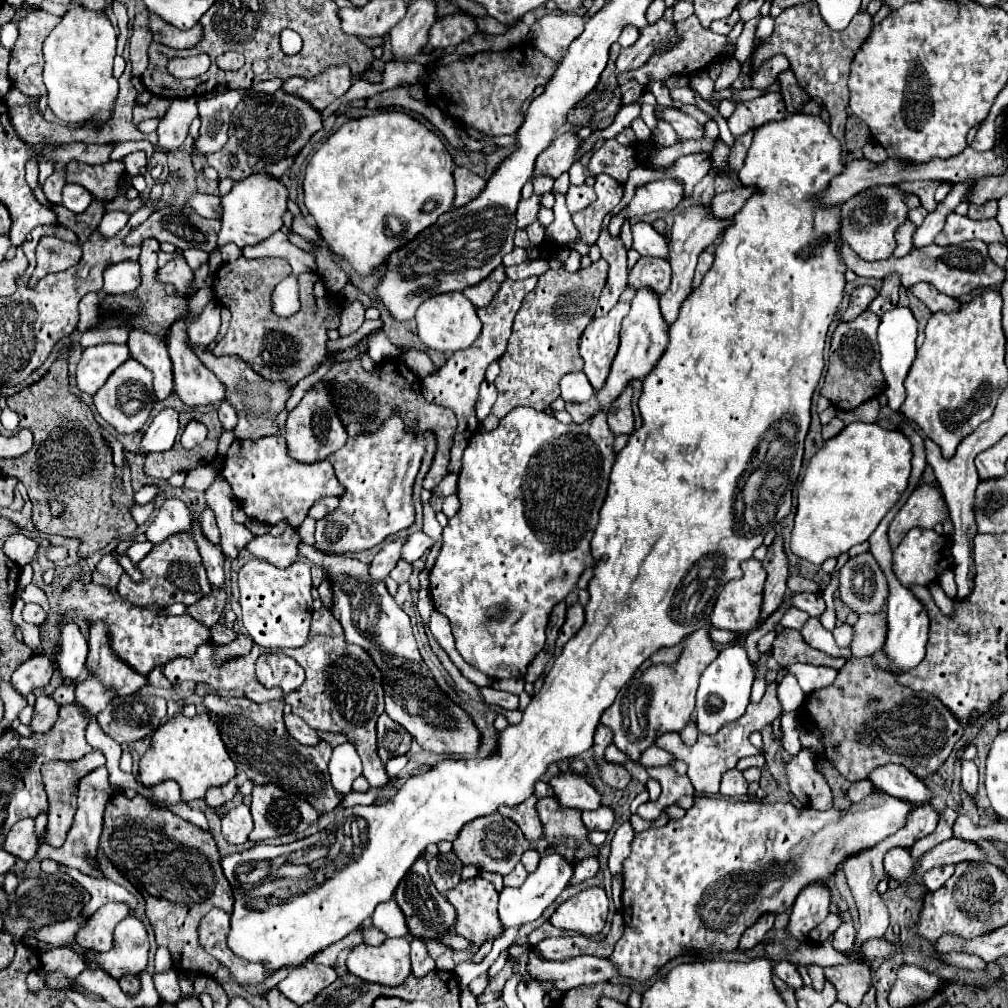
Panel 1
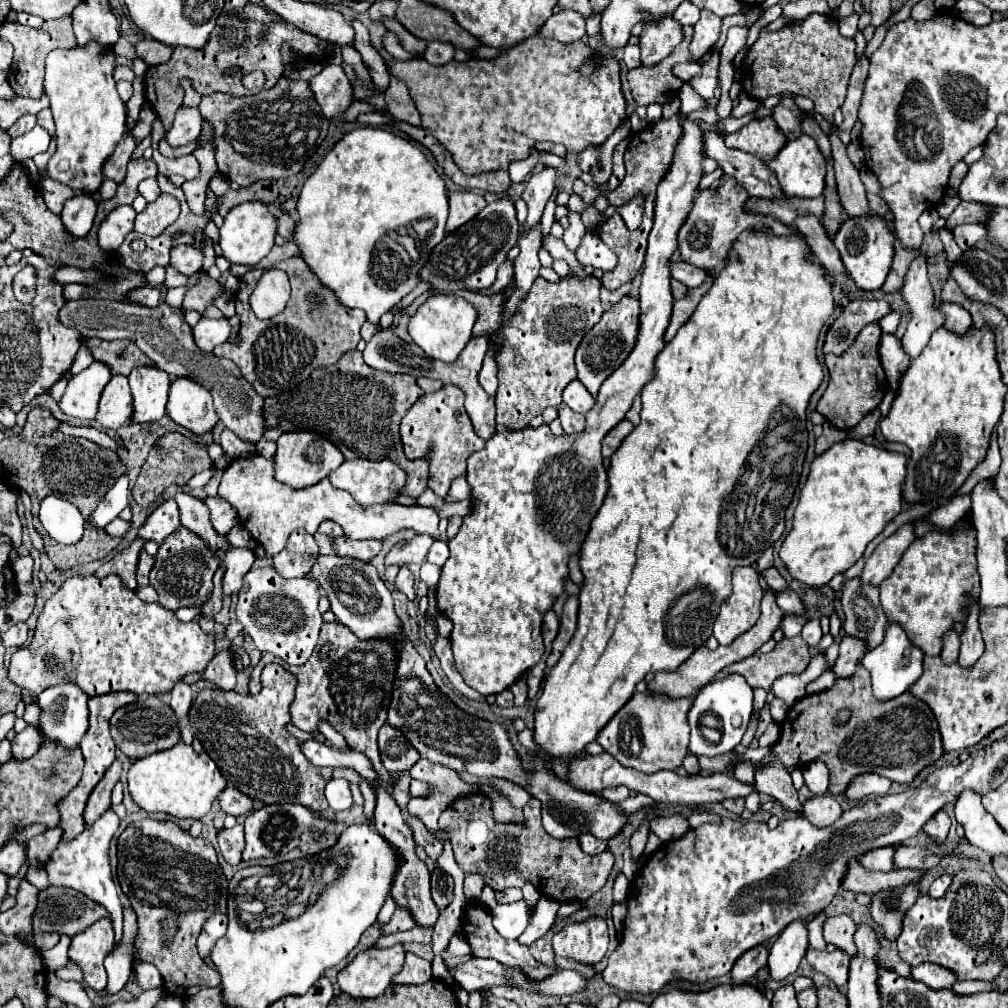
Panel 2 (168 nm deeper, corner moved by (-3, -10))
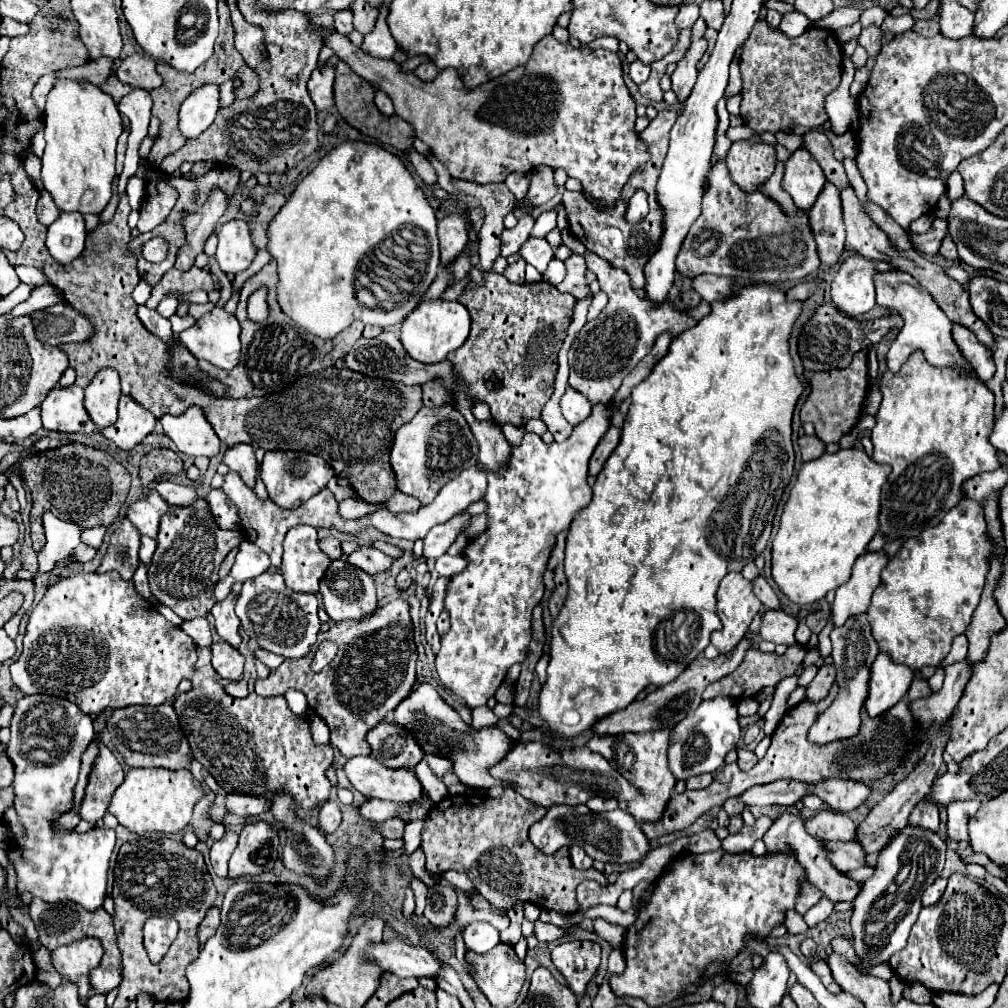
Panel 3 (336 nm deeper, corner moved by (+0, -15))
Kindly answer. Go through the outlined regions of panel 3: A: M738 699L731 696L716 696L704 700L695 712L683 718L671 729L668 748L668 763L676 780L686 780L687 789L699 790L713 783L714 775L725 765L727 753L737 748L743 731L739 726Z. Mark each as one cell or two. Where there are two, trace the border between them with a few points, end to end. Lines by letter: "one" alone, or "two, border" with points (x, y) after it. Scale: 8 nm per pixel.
A: two, border (714, 774), (706, 772), (691, 775), (685, 779)

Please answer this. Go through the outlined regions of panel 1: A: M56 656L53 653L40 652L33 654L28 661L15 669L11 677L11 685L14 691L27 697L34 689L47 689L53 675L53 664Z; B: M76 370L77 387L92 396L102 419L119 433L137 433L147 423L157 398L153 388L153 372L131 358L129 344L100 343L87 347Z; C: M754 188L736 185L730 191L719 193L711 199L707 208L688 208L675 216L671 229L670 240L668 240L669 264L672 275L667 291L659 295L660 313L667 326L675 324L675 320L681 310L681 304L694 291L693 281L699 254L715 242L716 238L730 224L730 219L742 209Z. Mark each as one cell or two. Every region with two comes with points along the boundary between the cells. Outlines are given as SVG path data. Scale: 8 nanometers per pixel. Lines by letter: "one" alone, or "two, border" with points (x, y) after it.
A: one
B: two, border (130, 359), (123, 362), (92, 396)
C: two, border (706, 209), (720, 219), (729, 219)

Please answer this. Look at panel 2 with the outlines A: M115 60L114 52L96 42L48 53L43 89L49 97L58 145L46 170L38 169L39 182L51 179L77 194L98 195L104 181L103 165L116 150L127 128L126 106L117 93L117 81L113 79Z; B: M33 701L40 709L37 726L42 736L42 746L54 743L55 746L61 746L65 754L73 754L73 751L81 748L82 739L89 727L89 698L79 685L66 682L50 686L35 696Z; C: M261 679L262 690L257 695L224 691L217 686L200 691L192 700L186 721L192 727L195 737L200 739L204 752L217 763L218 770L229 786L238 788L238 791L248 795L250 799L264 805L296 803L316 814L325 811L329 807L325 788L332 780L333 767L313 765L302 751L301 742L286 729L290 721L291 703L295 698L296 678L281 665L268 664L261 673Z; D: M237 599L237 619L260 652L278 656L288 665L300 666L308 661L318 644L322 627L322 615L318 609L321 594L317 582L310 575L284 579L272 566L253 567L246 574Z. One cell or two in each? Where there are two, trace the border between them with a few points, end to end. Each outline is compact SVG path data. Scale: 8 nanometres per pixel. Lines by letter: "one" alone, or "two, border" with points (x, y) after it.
A: one
B: one
C: one
D: one

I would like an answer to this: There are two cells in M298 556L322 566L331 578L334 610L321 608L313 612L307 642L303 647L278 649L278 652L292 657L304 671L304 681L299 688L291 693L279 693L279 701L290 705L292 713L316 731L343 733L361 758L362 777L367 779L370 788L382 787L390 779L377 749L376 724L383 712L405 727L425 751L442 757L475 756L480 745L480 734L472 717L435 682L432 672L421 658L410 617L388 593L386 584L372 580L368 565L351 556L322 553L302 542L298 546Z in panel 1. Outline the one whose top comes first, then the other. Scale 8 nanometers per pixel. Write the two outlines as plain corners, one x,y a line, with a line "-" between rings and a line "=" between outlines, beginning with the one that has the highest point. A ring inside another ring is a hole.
299,543
298,556
310,563
316,563
324,568
325,574
331,578
331,589
334,593
334,614
341,623
348,644
363,648
379,668
383,678
384,712
409,731
409,734
419,743
421,748
434,755
442,757
472,757
480,745
480,734
472,721
472,717
461,708
459,702
454,702
449,693
441,691
432,672
421,658
418,644
413,636
412,623
408,614
395,602
388,593
384,582
375,582
369,576
368,565
347,555
327,554
318,551
316,547
=
321,608
312,614
310,631
307,642
303,647
278,649
295,660
304,671
304,681
298,689
279,693
279,701
291,706
294,715
298,715
309,727
316,731
331,731
331,733
343,733
357,750
362,761
362,777
367,779
370,788
379,788
386,785
389,776
385,770
385,764
380,761
377,749
376,724
378,718
385,710
383,678
379,668
373,663
371,657
363,648
348,644
341,623
335,617
332,610

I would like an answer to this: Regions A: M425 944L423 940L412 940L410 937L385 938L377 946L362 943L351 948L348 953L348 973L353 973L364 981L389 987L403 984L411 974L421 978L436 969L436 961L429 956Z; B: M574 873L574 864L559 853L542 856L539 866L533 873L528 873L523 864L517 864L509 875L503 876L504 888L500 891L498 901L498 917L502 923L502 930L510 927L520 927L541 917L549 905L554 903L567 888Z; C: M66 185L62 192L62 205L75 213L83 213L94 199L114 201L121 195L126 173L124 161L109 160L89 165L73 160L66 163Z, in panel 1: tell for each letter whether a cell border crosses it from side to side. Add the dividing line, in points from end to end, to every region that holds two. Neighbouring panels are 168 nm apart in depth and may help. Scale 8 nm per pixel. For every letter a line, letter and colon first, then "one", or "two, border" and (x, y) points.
A: two, border (411, 939), (409, 941), (409, 959), (412, 973)
B: two, border (530, 874), (516, 887), (504, 886)
C: two, border (66, 183), (76, 183), (84, 186), (94, 198)

